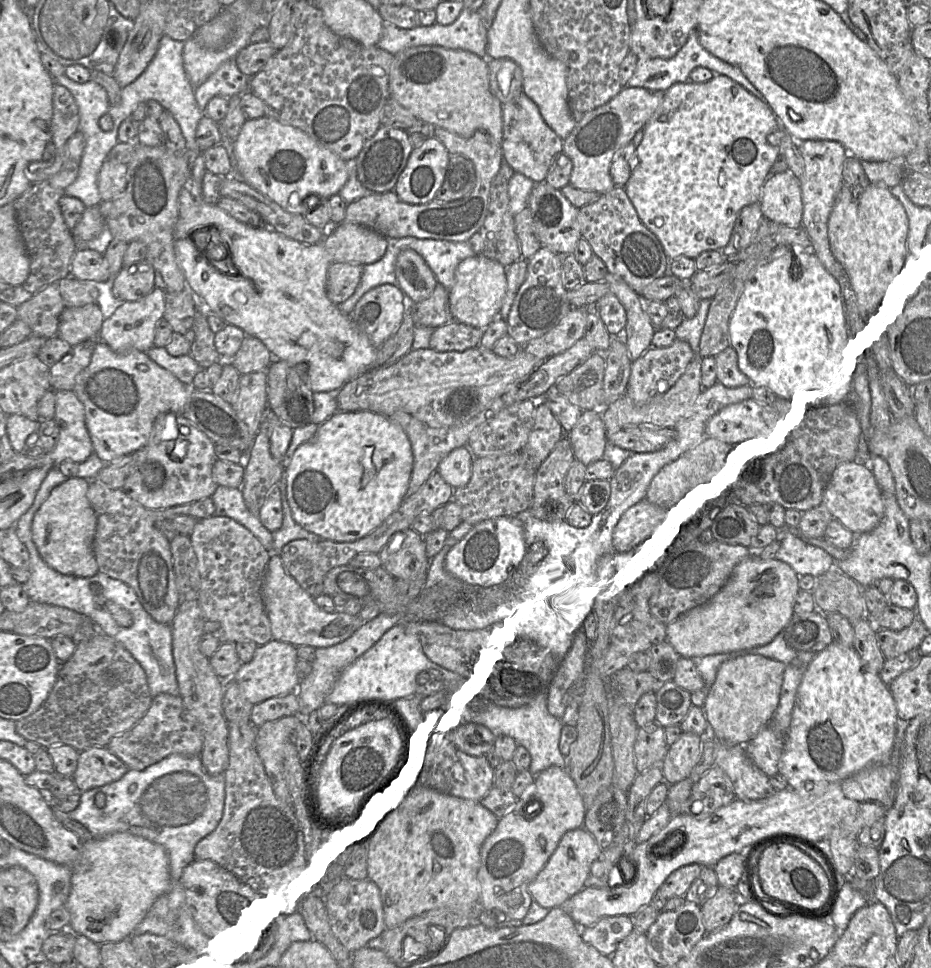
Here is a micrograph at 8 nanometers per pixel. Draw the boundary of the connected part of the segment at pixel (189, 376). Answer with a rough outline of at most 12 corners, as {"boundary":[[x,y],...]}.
{"boundary":[[165,347],[146,353],[187,386],[202,370],[190,353],[175,357]]}

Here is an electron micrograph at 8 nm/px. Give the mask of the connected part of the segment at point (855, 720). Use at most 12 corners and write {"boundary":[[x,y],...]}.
{"boundary":[[830,643],[797,687],[778,770],[801,797],[892,758],[880,674]]}

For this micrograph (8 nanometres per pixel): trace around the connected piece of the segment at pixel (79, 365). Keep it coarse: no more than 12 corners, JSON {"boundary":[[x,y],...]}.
{"boundary":[[95,341],[73,346],[49,367],[51,389],[73,391]]}

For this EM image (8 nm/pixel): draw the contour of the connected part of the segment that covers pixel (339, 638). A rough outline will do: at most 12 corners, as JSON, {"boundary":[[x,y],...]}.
{"boundary":[[269,559],[262,597],[272,638],[327,648],[363,624],[323,611]]}

